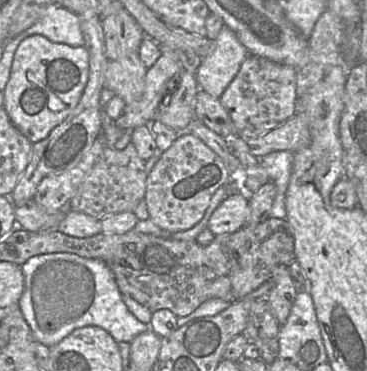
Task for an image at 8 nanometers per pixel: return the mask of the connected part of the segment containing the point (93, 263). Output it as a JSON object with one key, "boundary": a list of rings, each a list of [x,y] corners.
{"boundary":[[[52,253],[34,256],[20,267],[25,290],[19,301],[19,309],[34,340],[49,348],[72,331],[86,326],[104,329],[117,343],[131,343],[150,327],[128,310],[111,270],[101,260],[71,253]]]}

